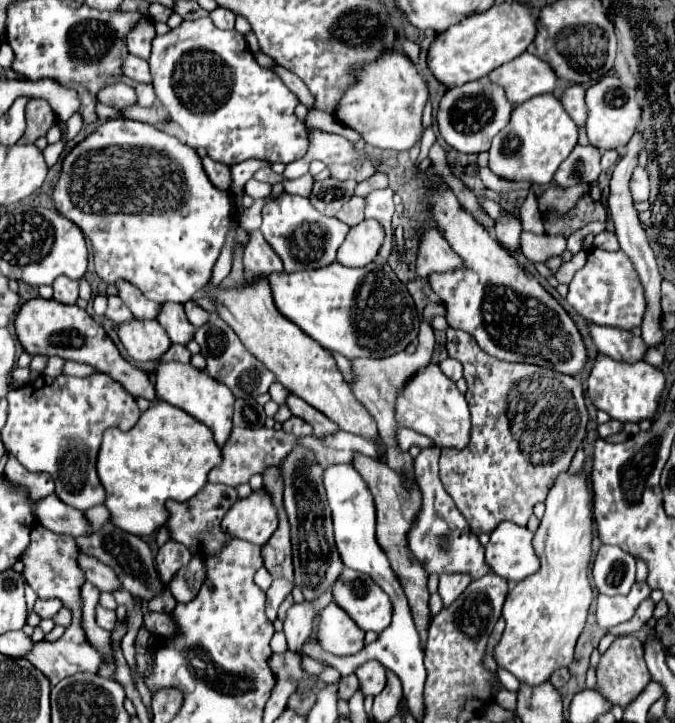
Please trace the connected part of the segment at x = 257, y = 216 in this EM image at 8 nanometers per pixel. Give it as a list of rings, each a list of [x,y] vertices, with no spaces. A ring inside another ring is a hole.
[[[264,198],[254,200],[254,204],[250,208],[245,209],[239,217],[239,226],[247,232],[259,229],[262,224],[261,213],[264,205]]]

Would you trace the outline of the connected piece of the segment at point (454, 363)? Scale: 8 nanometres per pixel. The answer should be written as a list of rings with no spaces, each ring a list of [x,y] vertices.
[[[447,358],[447,360],[443,360],[443,362],[439,364],[439,368],[441,368],[441,372],[443,372],[447,378],[451,378],[453,382],[457,382],[457,380],[463,376],[463,366],[461,366],[459,360]]]

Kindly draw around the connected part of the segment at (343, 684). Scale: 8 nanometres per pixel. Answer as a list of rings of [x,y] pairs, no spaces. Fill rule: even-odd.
[[[355,674],[343,676],[343,678],[339,680],[339,696],[345,698],[345,700],[349,700],[357,688],[359,688],[359,682],[357,682],[357,676],[355,676]]]

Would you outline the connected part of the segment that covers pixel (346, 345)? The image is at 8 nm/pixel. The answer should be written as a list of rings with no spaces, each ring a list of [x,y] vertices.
[[[333,262],[321,270],[303,270],[293,274],[273,274],[269,276],[271,290],[279,312],[295,322],[307,336],[317,340],[325,350],[339,352],[345,358],[387,358],[405,350],[419,332],[419,314],[415,310],[413,298],[407,292],[405,284],[395,276],[389,264],[371,262],[363,268],[347,268],[339,262]]]

